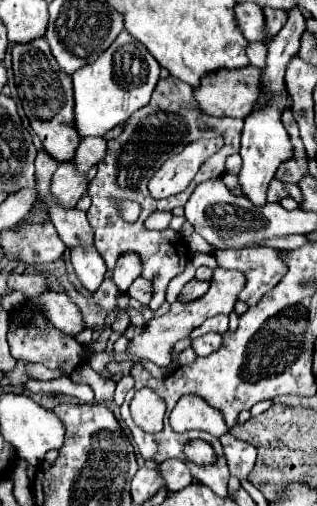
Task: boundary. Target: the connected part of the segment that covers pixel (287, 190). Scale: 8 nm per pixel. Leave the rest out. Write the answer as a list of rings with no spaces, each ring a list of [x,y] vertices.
[[[273,179],[267,189],[267,199],[269,201],[281,201],[283,197],[293,197],[295,201],[301,201],[299,189],[293,183],[281,183],[279,179]]]

